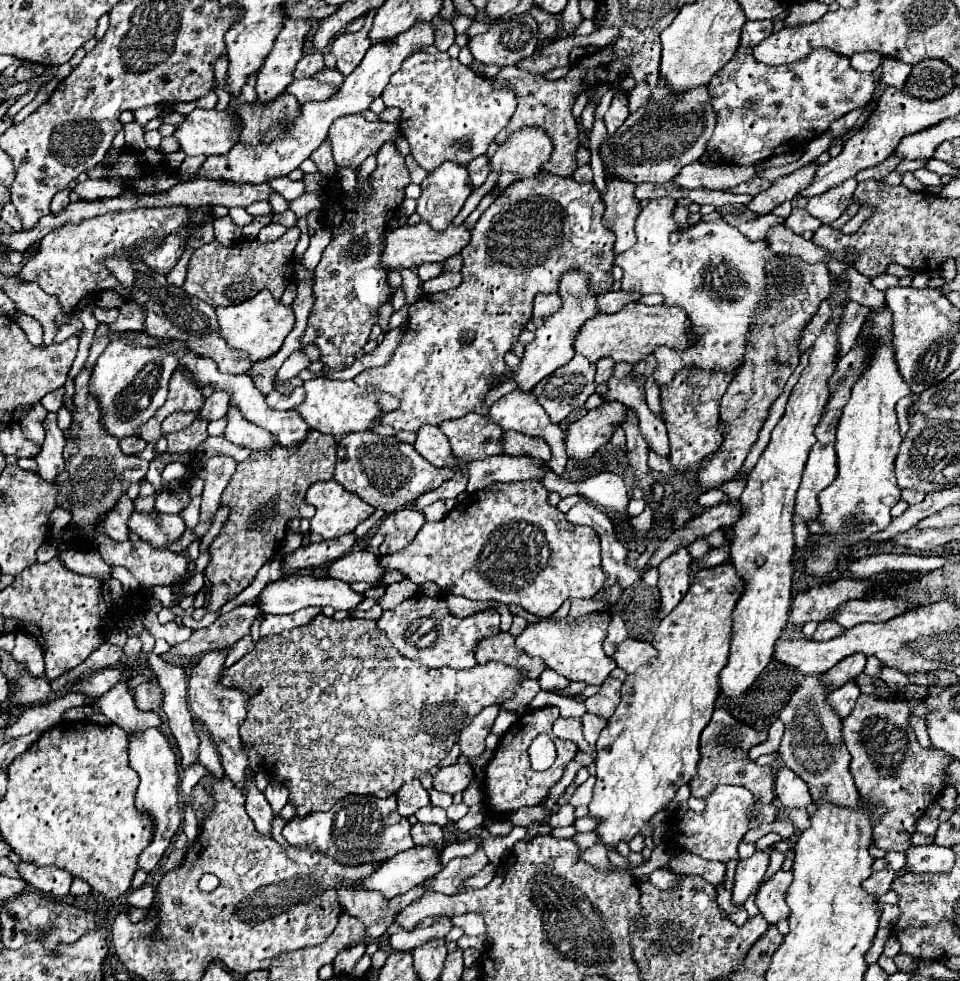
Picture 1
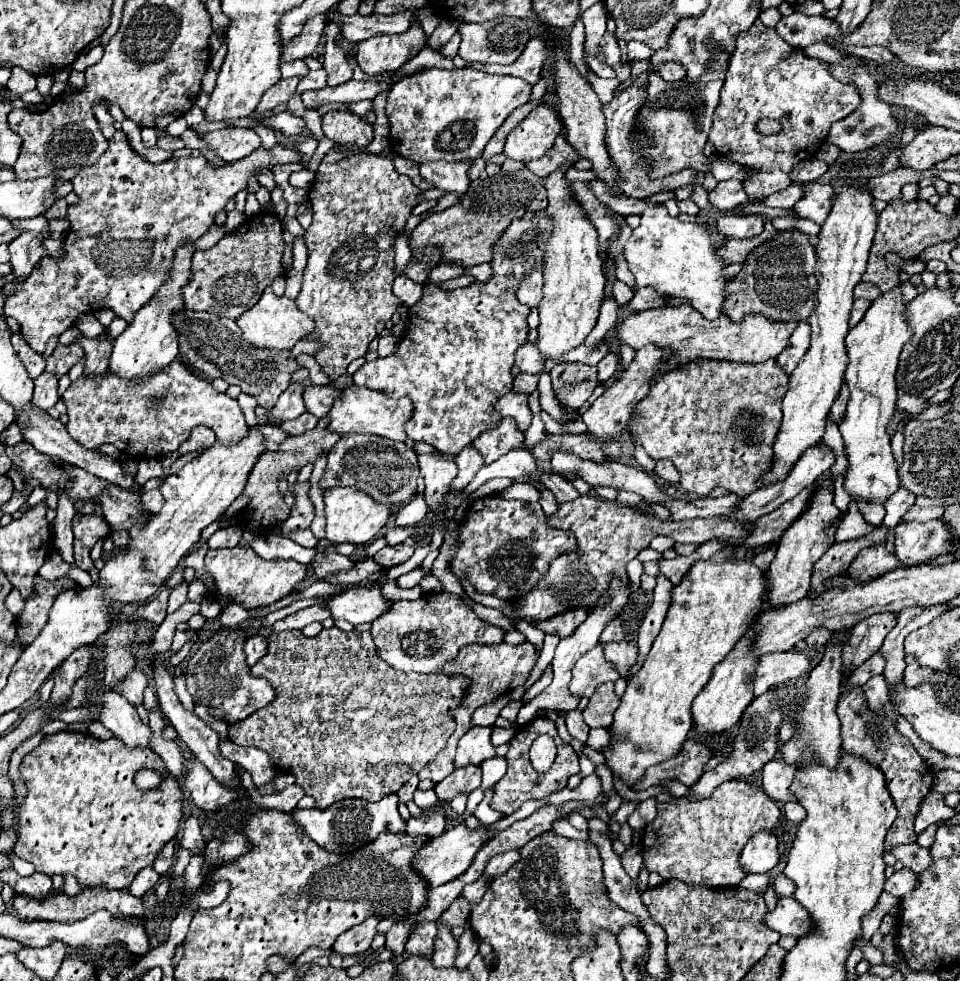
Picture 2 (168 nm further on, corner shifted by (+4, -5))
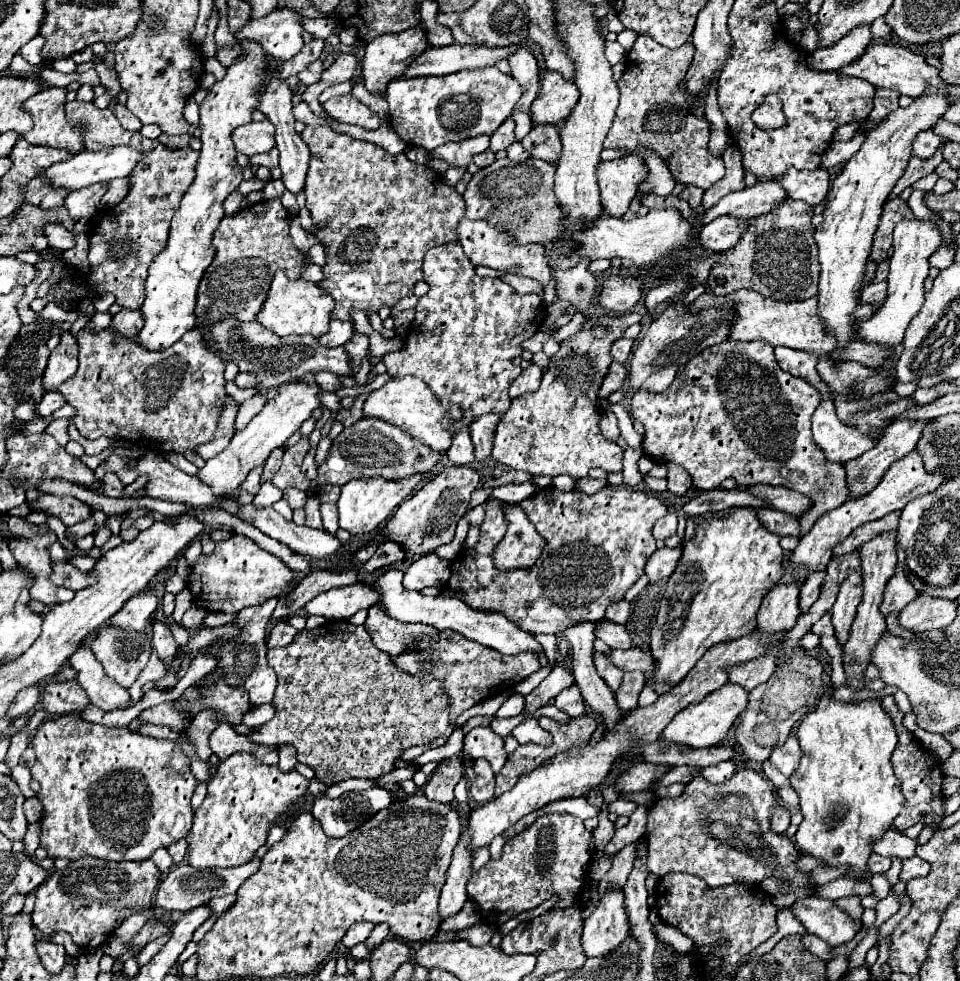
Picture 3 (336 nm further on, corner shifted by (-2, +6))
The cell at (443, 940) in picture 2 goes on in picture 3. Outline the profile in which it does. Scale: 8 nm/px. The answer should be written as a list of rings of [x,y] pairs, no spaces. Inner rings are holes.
[[[462,835],[454,849],[452,863],[446,871],[446,883],[440,895],[438,911],[442,921],[456,915],[462,909],[462,905],[468,901],[466,883],[470,879],[470,865],[472,865],[472,851],[468,851],[468,837]]]

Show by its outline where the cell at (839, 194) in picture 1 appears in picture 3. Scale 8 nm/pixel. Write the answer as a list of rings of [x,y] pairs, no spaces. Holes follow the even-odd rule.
[[[790,167],[778,183],[788,191],[790,199],[800,199],[808,205],[820,205],[830,189],[830,173],[826,169],[798,171]]]

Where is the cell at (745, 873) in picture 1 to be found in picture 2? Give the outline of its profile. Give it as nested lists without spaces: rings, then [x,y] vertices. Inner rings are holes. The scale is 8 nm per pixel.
[[[772,830],[756,832],[742,850],[742,868],[748,874],[762,874],[772,870],[780,860],[778,838]]]

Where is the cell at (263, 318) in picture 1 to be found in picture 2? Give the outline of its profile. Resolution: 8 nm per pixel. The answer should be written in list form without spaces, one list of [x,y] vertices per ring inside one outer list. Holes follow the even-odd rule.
[[[266,288],[260,302],[252,306],[246,314],[242,314],[238,320],[238,326],[242,334],[248,338],[250,344],[260,348],[276,348],[276,350],[292,350],[296,342],[306,338],[314,332],[314,320],[298,310],[296,302],[286,296],[276,296],[272,288]]]

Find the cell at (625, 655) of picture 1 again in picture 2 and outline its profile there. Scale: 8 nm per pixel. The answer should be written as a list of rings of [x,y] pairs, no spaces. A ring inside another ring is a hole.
[[[608,642],[608,644],[602,644],[604,646],[604,656],[616,664],[618,672],[624,676],[626,670],[636,662],[638,658],[638,648],[628,644],[628,642]]]

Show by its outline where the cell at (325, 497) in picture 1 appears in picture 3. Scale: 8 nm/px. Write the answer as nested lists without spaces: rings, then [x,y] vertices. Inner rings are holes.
[[[412,475],[400,481],[386,481],[386,479],[356,479],[348,481],[348,485],[342,487],[340,499],[338,499],[338,519],[340,529],[350,531],[352,535],[370,535],[374,533],[382,523],[388,521],[392,511],[414,491],[414,487],[422,481],[424,475]]]

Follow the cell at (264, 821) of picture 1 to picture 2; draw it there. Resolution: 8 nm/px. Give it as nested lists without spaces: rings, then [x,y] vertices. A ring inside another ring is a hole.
[[[158,664],[154,668],[154,680],[156,680],[156,692],[160,698],[160,706],[162,706],[162,714],[170,720],[170,724],[176,728],[176,732],[180,734],[180,740],[190,748],[190,752],[214,774],[214,778],[218,778],[218,782],[230,782],[230,778],[234,778],[234,764],[230,760],[226,760],[220,754],[220,734],[216,730],[212,730],[204,720],[200,720],[194,712],[186,710],[180,702],[180,698],[174,692],[174,676],[172,672],[168,672],[162,664]]]

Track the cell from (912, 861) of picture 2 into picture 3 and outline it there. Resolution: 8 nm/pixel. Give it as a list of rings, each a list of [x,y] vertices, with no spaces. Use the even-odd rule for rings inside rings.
[[[894,829],[884,833],[884,839],[874,843],[874,851],[884,855],[884,857],[900,857],[900,859],[908,859],[916,855],[916,847],[918,841],[912,837],[906,837]]]

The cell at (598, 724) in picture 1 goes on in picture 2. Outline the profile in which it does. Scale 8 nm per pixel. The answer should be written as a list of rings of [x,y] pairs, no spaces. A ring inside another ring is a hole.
[[[580,710],[566,712],[566,726],[568,726],[570,736],[574,736],[574,738],[586,742],[586,738],[588,738],[588,730],[590,730],[590,728],[586,726],[586,722],[584,722]]]

